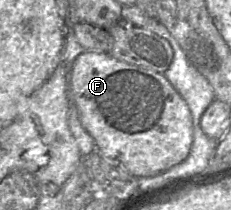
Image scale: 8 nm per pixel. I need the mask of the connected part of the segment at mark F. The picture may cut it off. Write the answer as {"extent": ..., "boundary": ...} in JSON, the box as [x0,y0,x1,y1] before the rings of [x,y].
{"extent":[69,51,193,178],"boundary":[[[84,51],[73,64],[69,84],[82,126],[93,138],[96,151],[109,162],[119,163],[139,178],[160,174],[188,157],[193,142],[192,115],[164,73],[120,61],[109,52]]]}

